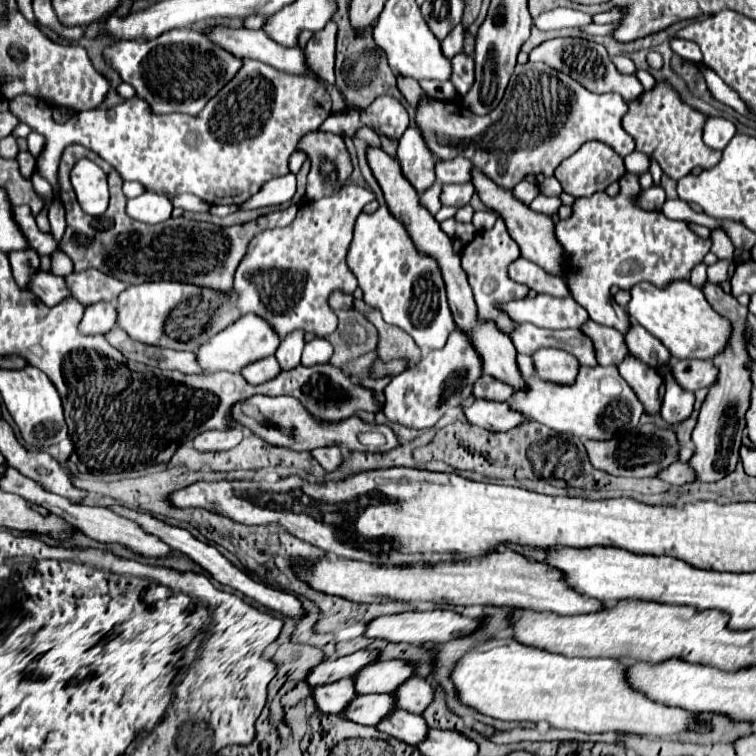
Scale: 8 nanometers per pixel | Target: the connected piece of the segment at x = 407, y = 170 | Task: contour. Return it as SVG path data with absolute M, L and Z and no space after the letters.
M414 123L400 137L396 157L402 167L402 175L410 181L410 185L418 193L424 193L434 183L436 179L434 177L434 157L426 149L426 143L422 141L422 135L418 133L418 127Z

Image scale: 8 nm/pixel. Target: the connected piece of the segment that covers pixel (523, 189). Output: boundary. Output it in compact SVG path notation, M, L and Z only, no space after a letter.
M522 181L522 183L518 183L516 187L514 187L514 195L518 197L518 199L522 199L526 205L536 197L540 193L540 189L538 189L538 185L534 185L534 183L528 183L528 181Z

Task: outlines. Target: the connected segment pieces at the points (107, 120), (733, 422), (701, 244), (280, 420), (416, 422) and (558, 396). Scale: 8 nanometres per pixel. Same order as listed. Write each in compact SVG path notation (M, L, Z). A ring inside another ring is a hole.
M244 59L240 73L214 97L198 115L170 113L170 115L152 115L150 107L132 97L110 109L92 109L84 113L76 113L72 121L60 125L54 123L52 109L36 97L18 95L10 99L10 111L24 123L28 123L34 131L46 137L46 147L38 159L38 171L52 183L54 191L58 189L58 161L66 145L78 143L94 153L98 153L104 161L108 161L124 181L140 181L148 191L154 193L194 193L208 205L242 205L254 193L262 189L262 185L274 177L282 177L288 171L288 157L296 151L296 145L302 135L318 129L324 119L332 113L332 99L326 91L326 85L310 75L292 75L282 73L266 63Z
M704 283L702 293L706 297L706 301L710 303L710 307L726 317L732 325L732 333L730 339L726 343L726 347L722 349L722 353L718 353L712 361L714 365L718 365L720 369L720 377L718 377L718 385L714 385L712 391L708 391L708 397L700 409L698 415L698 423L694 427L692 433L692 441L696 445L696 453L690 459L692 469L696 469L698 473L698 481L718 481L722 479L726 473L734 471L736 463L738 463L738 449L740 449L740 439L742 439L742 431L746 427L746 409L750 405L750 389L752 389L752 381L750 375L746 373L746 361L750 359L746 353L746 307L742 307L736 297L724 293L720 289L720 285L714 283Z
M626 171L626 173L622 175L622 179L620 179L620 191L618 191L616 197L608 197L606 193L594 193L592 197L576 199L574 205L572 205L572 215L570 215L568 219L560 219L560 221L556 223L556 231L554 231L558 243L560 243L562 251L564 251L564 259L566 259L566 261L564 261L564 265L566 265L566 269L564 269L564 281L566 281L566 285L568 285L568 289L570 289L570 295L588 311L588 315L590 315L592 321L596 321L596 323L600 323L600 325L606 327L612 327L612 329L616 329L616 331L620 331L620 333L626 333L626 325L630 325L630 317L626 317L626 311L612 299L612 293L610 293L608 305L606 305L606 289L610 289L612 285L634 285L634 283L636 283L636 273L634 273L632 269L652 269L650 283L654 283L654 285L658 285L658 287L664 287L666 283L670 283L670 281L674 281L674 279L686 279L686 277L690 275L692 267L694 267L696 263L700 263L700 261L704 259L704 255L710 251L710 239L702 239L702 237L696 235L686 223L682 223L682 221L672 221L672 219L664 217L662 211L644 211L644 209L640 209L638 203L636 203L636 199L638 199L640 193L642 193L642 187L640 187L640 183L638 183L638 175Z
M254 395L246 401L240 401L232 407L230 417L234 423L248 427L252 433L256 433L258 437L262 437L264 441L272 443L272 445L280 445L280 447L288 447L294 451L312 451L316 447L328 447L328 445L336 445L344 451L374 451L374 453L384 453L390 451L398 445L394 431L388 425L376 425L376 423L364 423L358 417L348 417L342 421L320 421L314 415L310 415L302 403L294 397L268 397L268 395ZM360 431L376 431L382 433L384 443L382 445L364 445L358 439Z
M456 329L442 349L428 351L418 365L410 367L386 385L384 413L394 423L414 429L430 429L450 407L462 405L462 401L472 395L472 385L480 375L482 361L478 361L478 353L466 345L466 335Z
M580 367L578 377L572 385L560 385L538 377L524 379L526 389L518 389L508 403L510 409L522 413L530 421L538 421L558 433L576 435L582 439L610 439L634 429L644 411L636 393L622 377L616 367Z

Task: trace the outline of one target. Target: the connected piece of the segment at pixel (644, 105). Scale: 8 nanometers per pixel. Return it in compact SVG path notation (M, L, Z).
M658 83L652 91L646 91L642 97L638 97L628 105L628 111L622 119L622 127L636 141L636 151L654 157L666 175L670 175L672 179L680 179L688 175L694 167L704 169L714 167L722 157L720 151L714 151L704 145L702 141L704 121L706 115L682 103L678 93L670 85Z

